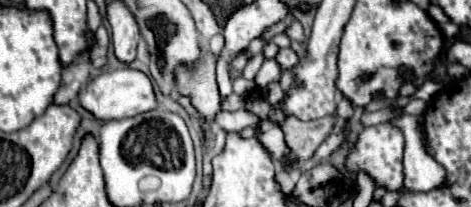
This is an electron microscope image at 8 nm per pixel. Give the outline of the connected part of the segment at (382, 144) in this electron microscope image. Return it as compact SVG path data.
M389 124L371 126L361 132L355 150L347 158L347 166L351 170L363 168L377 180L377 186L387 186L387 190L399 190L403 188L403 150L404 136L398 128L393 128Z

